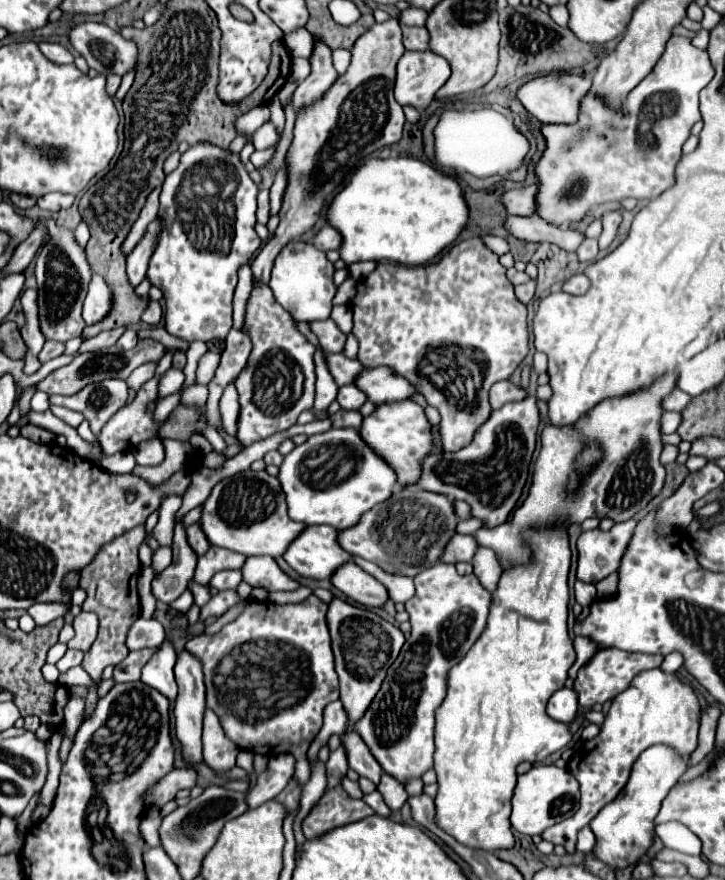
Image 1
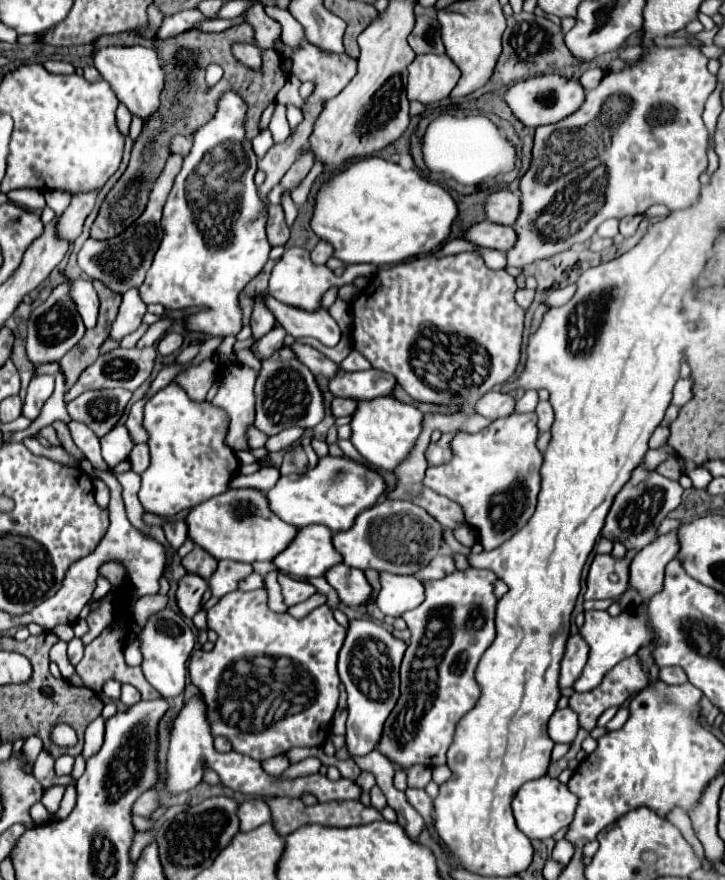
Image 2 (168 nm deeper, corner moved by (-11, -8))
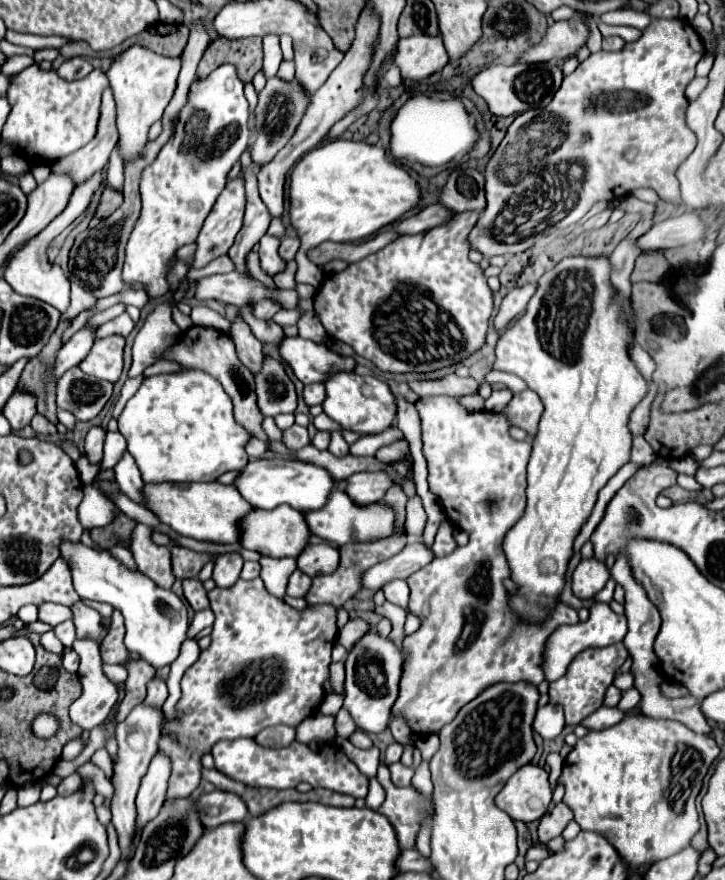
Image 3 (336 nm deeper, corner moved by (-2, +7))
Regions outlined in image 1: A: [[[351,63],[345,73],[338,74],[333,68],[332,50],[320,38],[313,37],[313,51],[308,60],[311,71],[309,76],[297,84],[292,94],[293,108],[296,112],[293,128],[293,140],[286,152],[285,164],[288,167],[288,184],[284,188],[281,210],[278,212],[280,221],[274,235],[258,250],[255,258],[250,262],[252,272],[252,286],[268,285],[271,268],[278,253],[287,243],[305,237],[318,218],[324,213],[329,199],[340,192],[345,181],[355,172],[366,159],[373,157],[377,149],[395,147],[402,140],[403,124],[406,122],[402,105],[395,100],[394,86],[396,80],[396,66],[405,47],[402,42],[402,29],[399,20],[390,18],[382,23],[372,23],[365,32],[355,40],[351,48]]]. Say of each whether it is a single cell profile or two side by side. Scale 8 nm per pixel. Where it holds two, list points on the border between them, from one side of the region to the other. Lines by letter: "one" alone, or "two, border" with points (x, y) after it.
A: two, border (338, 74), (334, 83), (320, 96), (313, 102), (303, 105), (295, 111)

